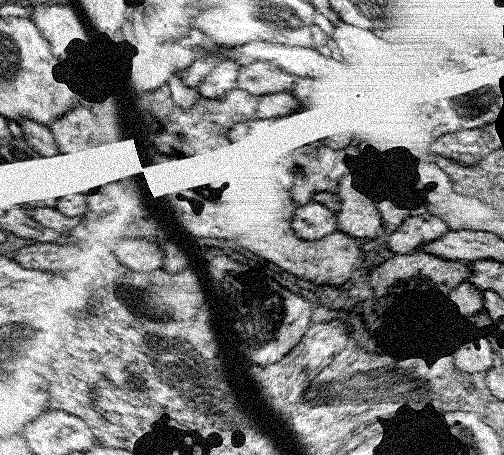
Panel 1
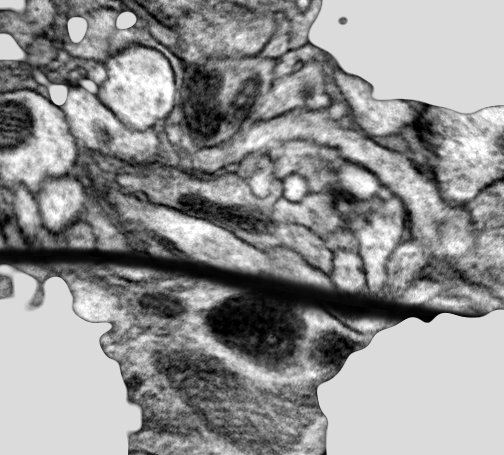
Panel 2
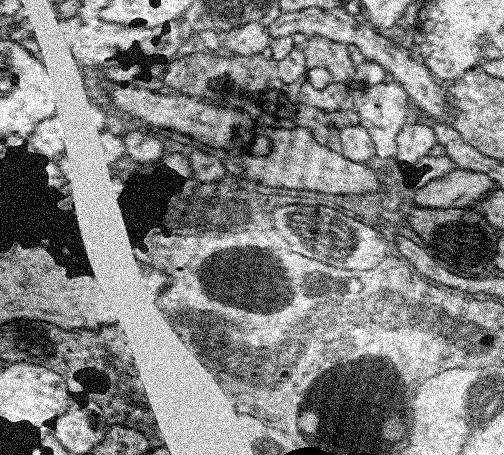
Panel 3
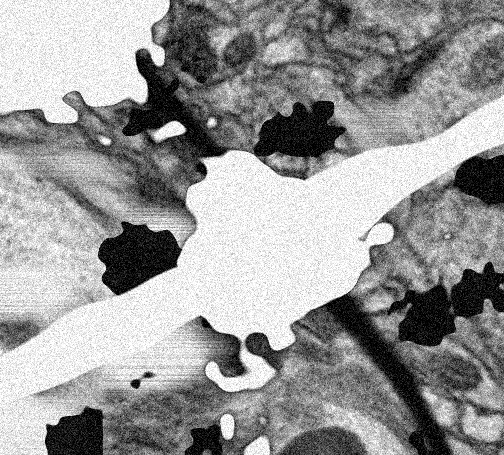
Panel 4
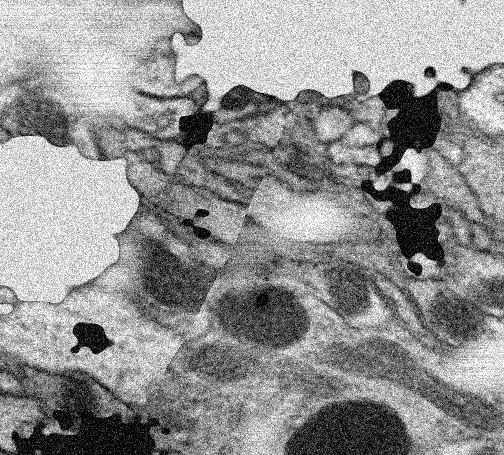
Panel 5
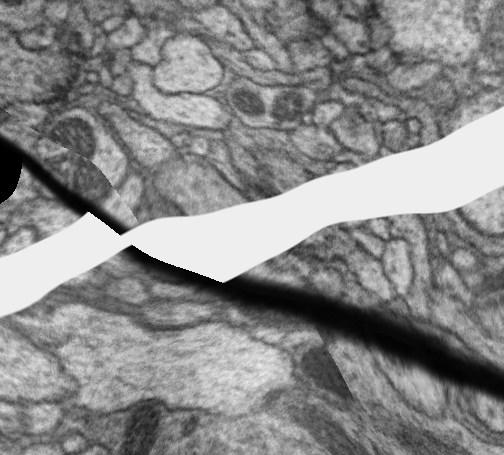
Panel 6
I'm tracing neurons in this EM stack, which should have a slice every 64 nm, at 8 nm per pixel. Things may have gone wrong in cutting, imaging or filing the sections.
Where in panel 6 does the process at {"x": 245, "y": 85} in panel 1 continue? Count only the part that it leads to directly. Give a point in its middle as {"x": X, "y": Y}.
{"x": 354, "y": 134}

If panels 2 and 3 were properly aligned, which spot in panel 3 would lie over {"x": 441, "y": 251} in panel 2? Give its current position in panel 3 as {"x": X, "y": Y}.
{"x": 454, "y": 129}

